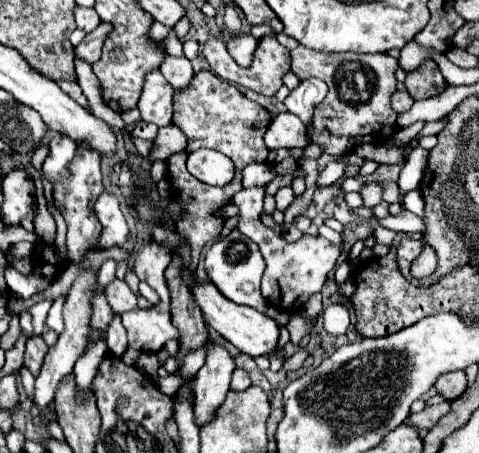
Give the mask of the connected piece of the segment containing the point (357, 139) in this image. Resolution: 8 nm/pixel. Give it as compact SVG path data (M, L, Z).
M298 45L292 51L292 73L300 81L318 77L328 85L326 99L320 105L316 105L316 109L314 109L312 143L320 145L326 155L344 155L365 143L386 144L386 140L396 131L396 117L398 117L398 113L392 109L392 103L390 103L390 95L396 91L396 75L394 75L396 69L398 69L398 61L394 57L390 57L388 53L374 53L374 55L320 53L320 51Z

